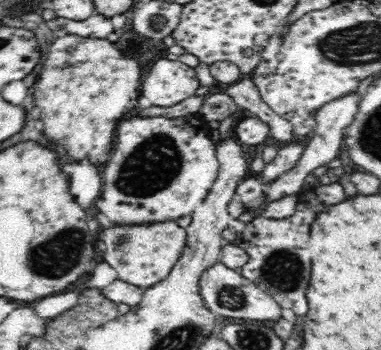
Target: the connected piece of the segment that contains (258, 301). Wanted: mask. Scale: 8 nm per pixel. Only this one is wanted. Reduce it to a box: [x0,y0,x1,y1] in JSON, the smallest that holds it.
[200,262,282,322]

